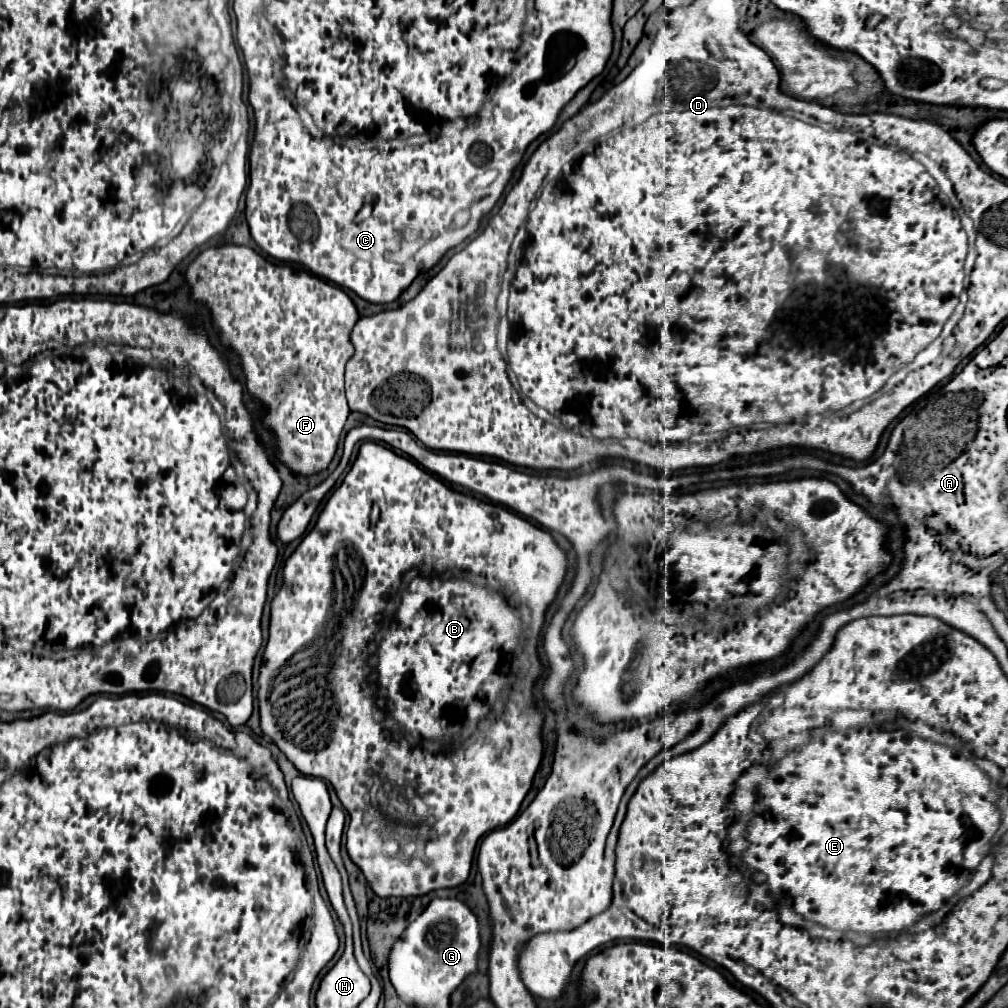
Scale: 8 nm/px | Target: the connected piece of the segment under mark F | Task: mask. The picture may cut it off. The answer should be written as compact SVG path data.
M237 244L203 250L187 266L185 278L191 286L193 302L207 304L219 342L241 358L247 392L253 400L263 404L265 416L261 422L275 434L277 460L297 476L323 472L335 456L341 430L349 416L343 372L347 360L355 352L349 336L359 320L359 312L353 300L339 286L333 286L307 270L273 264L253 248Z

